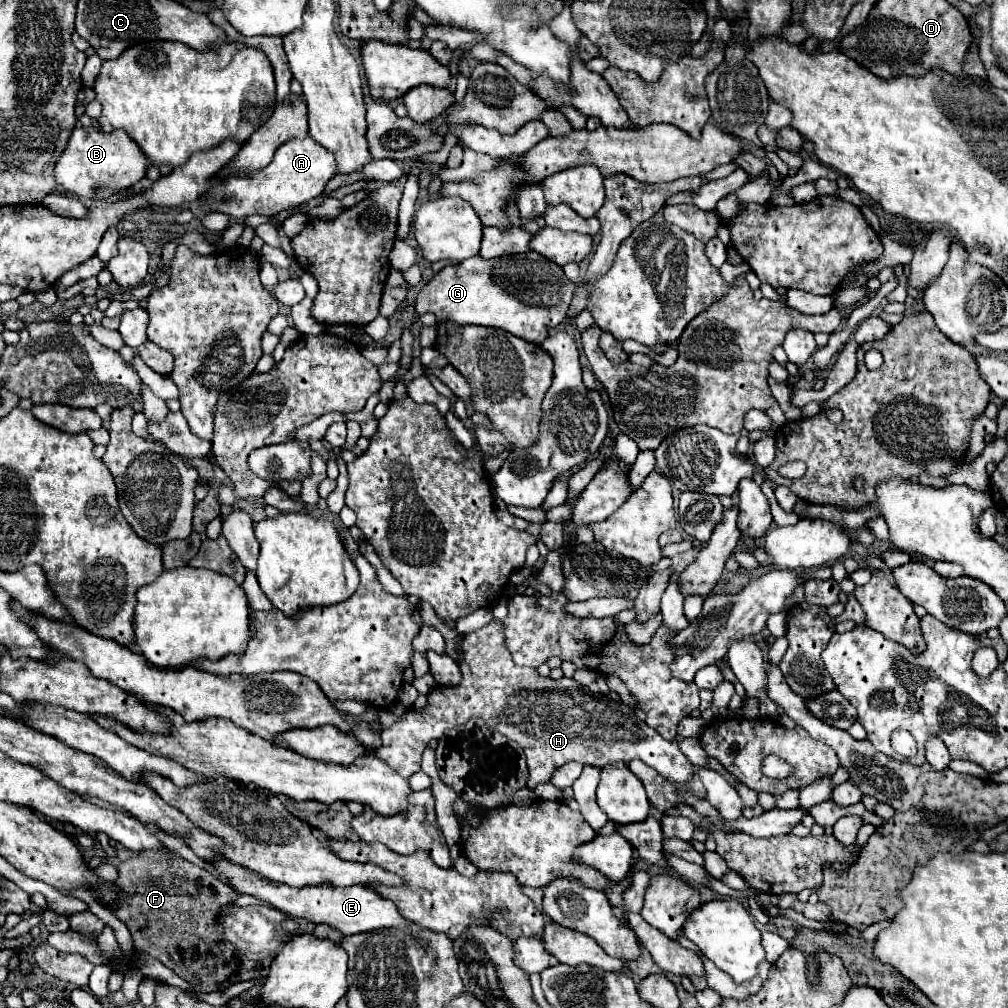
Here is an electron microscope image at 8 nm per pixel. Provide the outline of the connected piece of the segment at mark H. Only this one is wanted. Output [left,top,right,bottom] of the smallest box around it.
[376,619,694,789]

